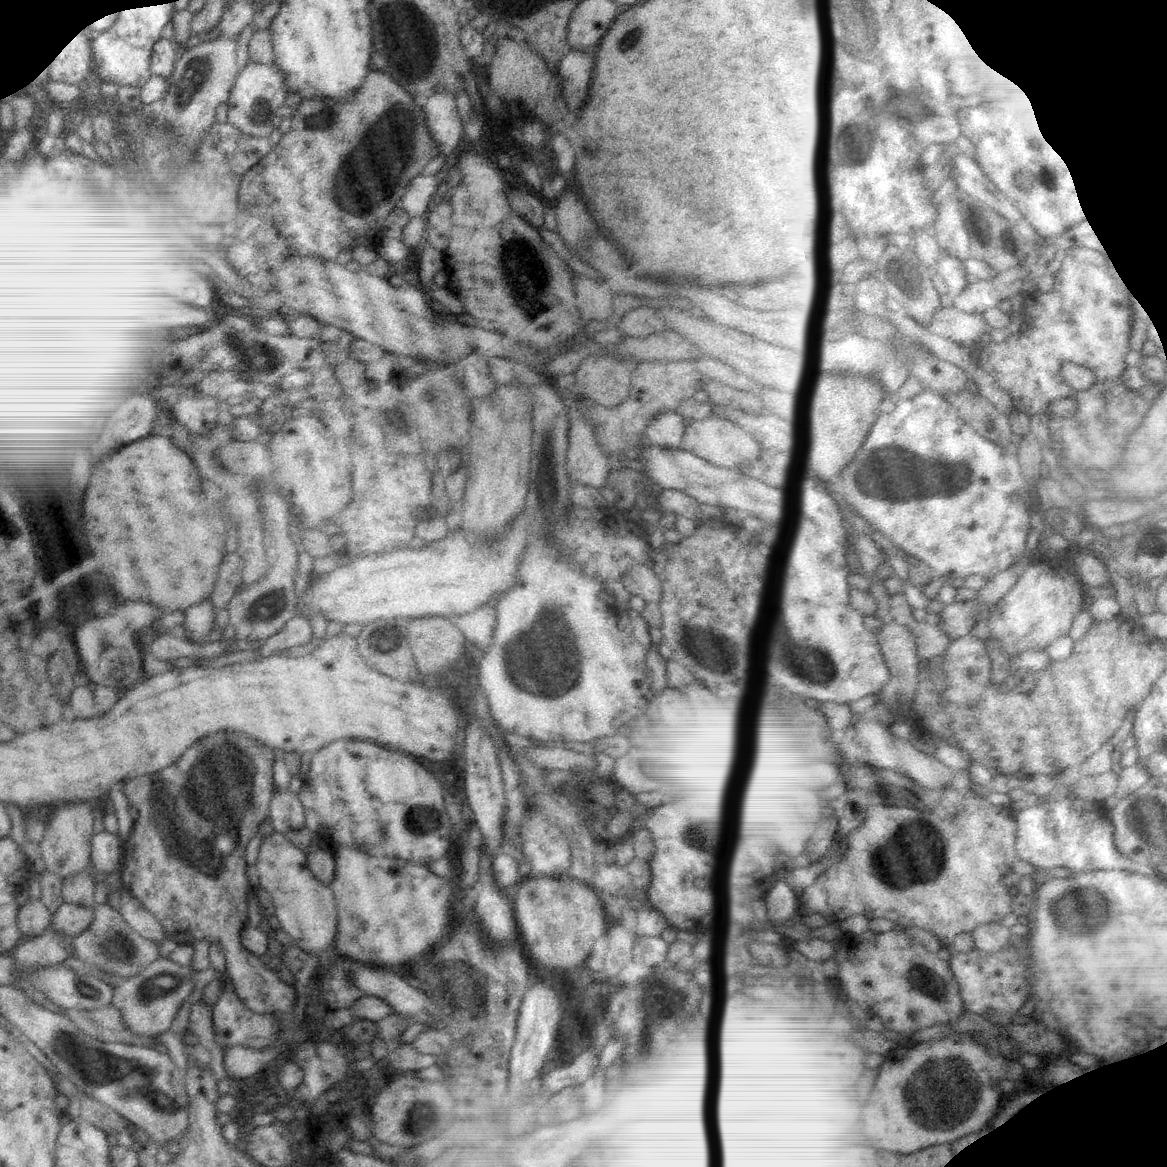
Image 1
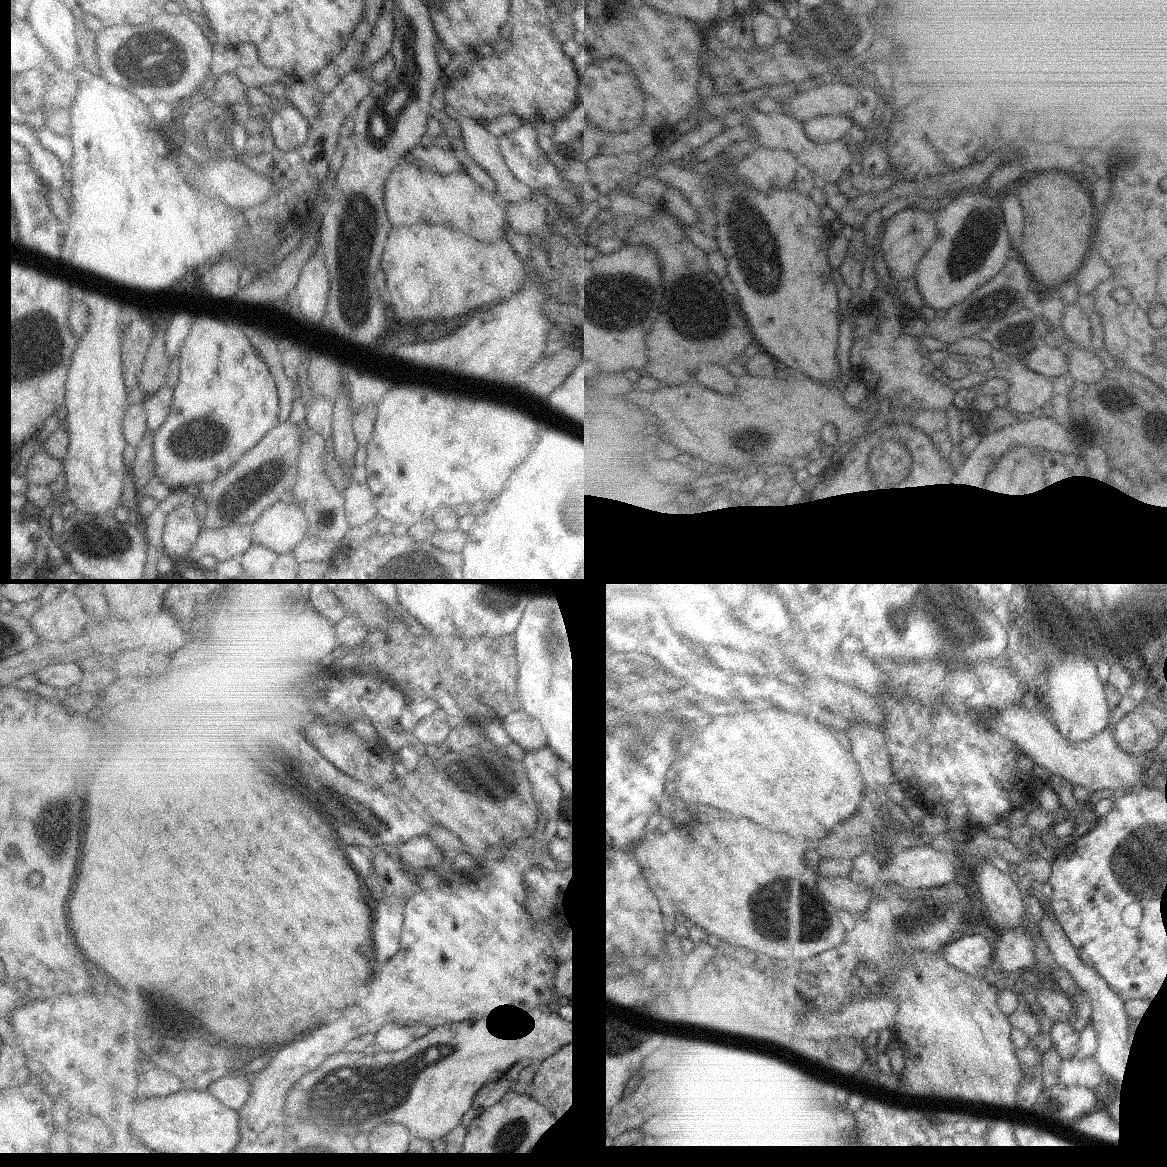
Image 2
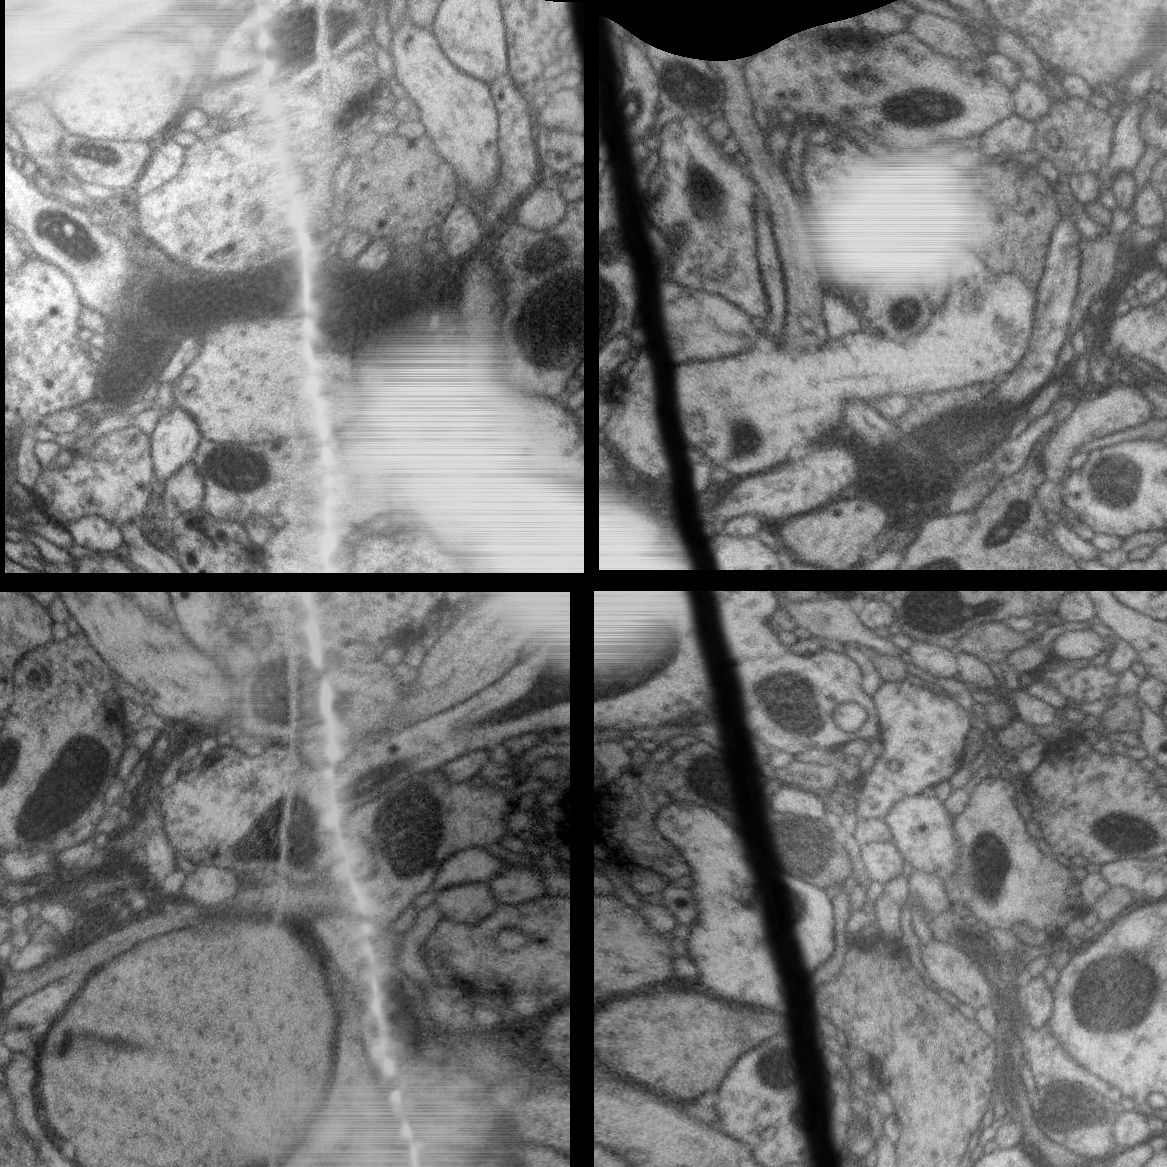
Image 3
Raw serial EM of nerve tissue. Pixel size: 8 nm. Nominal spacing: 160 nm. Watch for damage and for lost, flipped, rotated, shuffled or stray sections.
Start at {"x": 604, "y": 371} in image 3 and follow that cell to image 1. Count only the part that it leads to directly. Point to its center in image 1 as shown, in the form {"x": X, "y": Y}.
{"x": 286, "y": 812}

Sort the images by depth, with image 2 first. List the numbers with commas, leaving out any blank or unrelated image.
2, 1, 3

